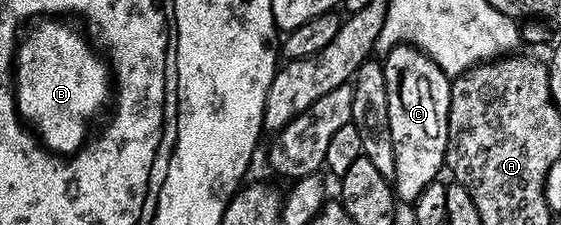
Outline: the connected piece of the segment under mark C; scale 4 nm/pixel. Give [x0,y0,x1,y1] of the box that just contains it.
[382,43,452,205]

